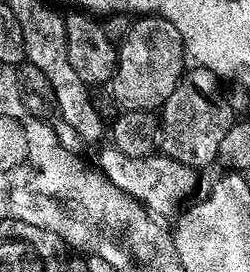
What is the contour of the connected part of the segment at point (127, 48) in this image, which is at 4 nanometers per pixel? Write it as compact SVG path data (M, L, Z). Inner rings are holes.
M139 16L127 30L127 35L117 46L115 71L109 89L120 111L150 110L158 111L169 100L173 88L183 79L185 51L181 32L169 24L169 20L158 16Z

